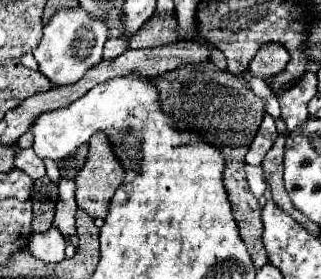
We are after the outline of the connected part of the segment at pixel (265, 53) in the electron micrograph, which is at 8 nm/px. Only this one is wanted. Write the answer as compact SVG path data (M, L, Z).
M268 43L268 45L264 45L256 53L256 57L252 59L248 71L252 75L256 75L256 77L268 79L268 77L274 77L280 71L284 71L284 67L286 67L288 61L290 61L290 55L288 55L288 51L282 45Z

